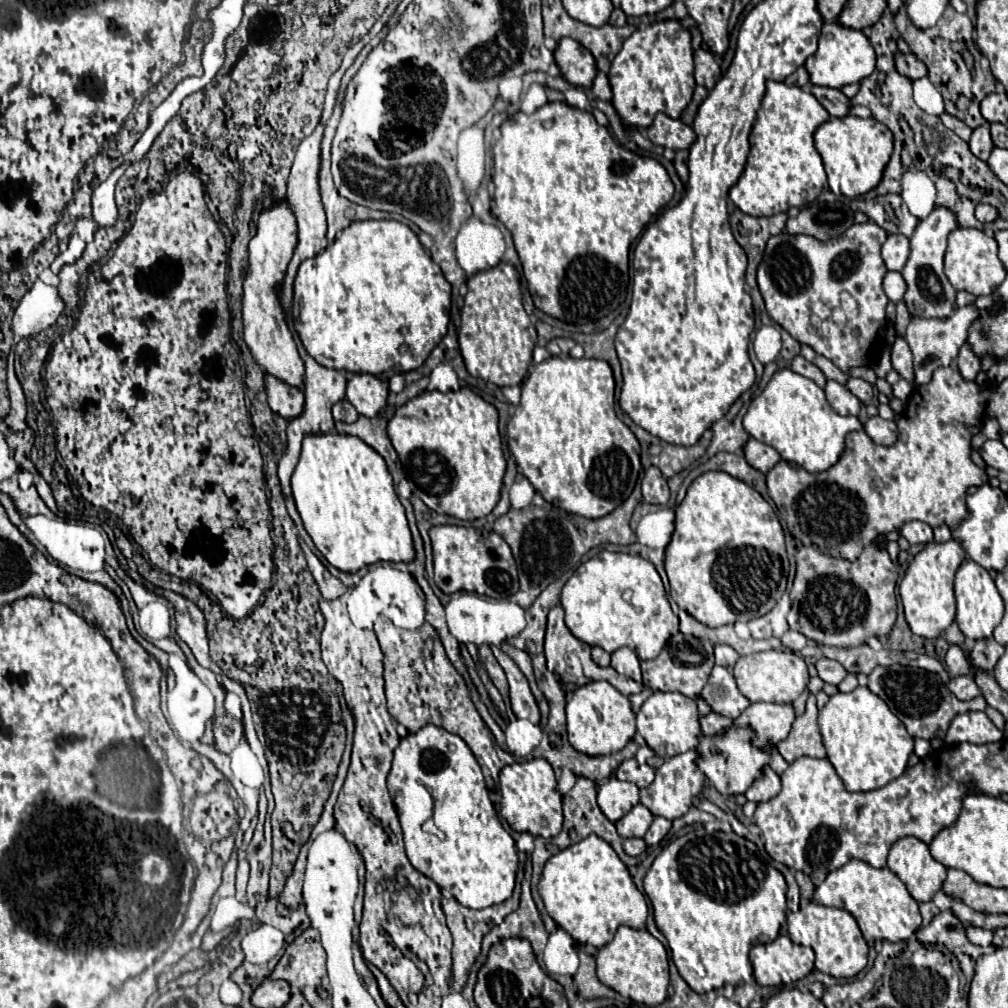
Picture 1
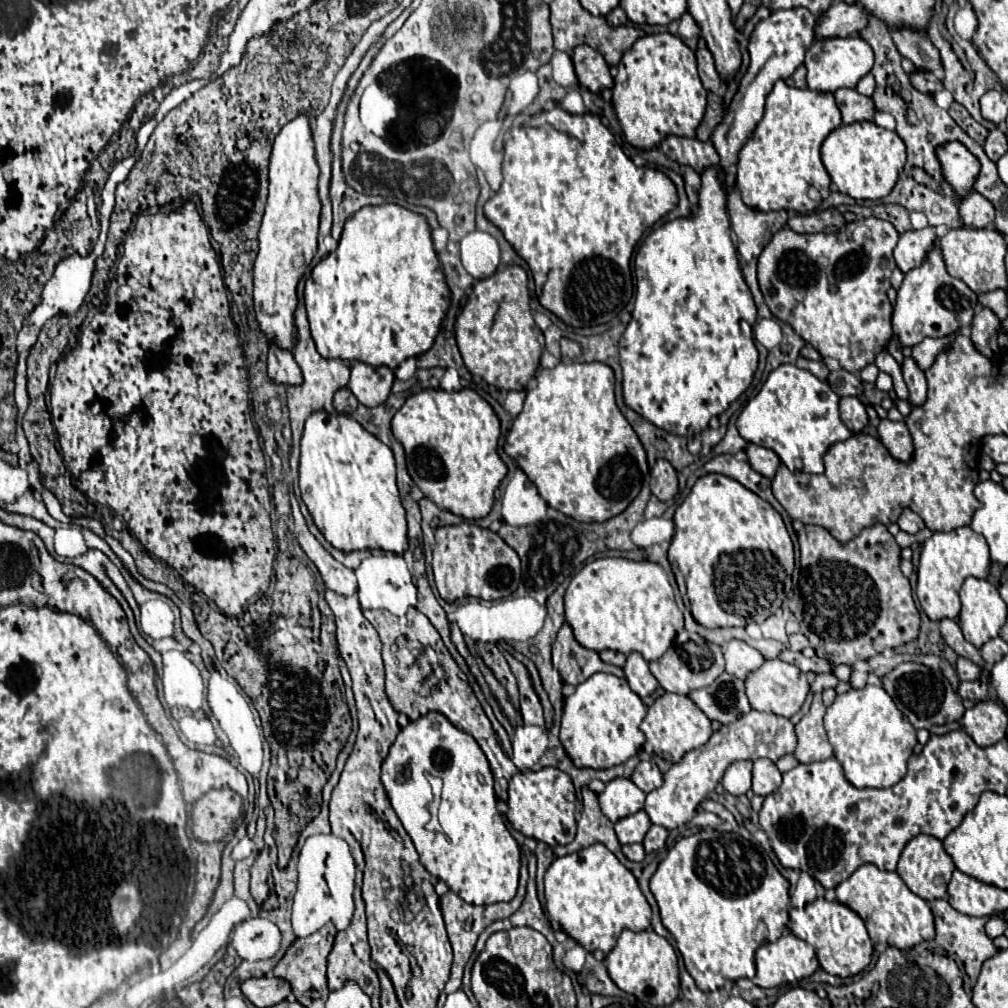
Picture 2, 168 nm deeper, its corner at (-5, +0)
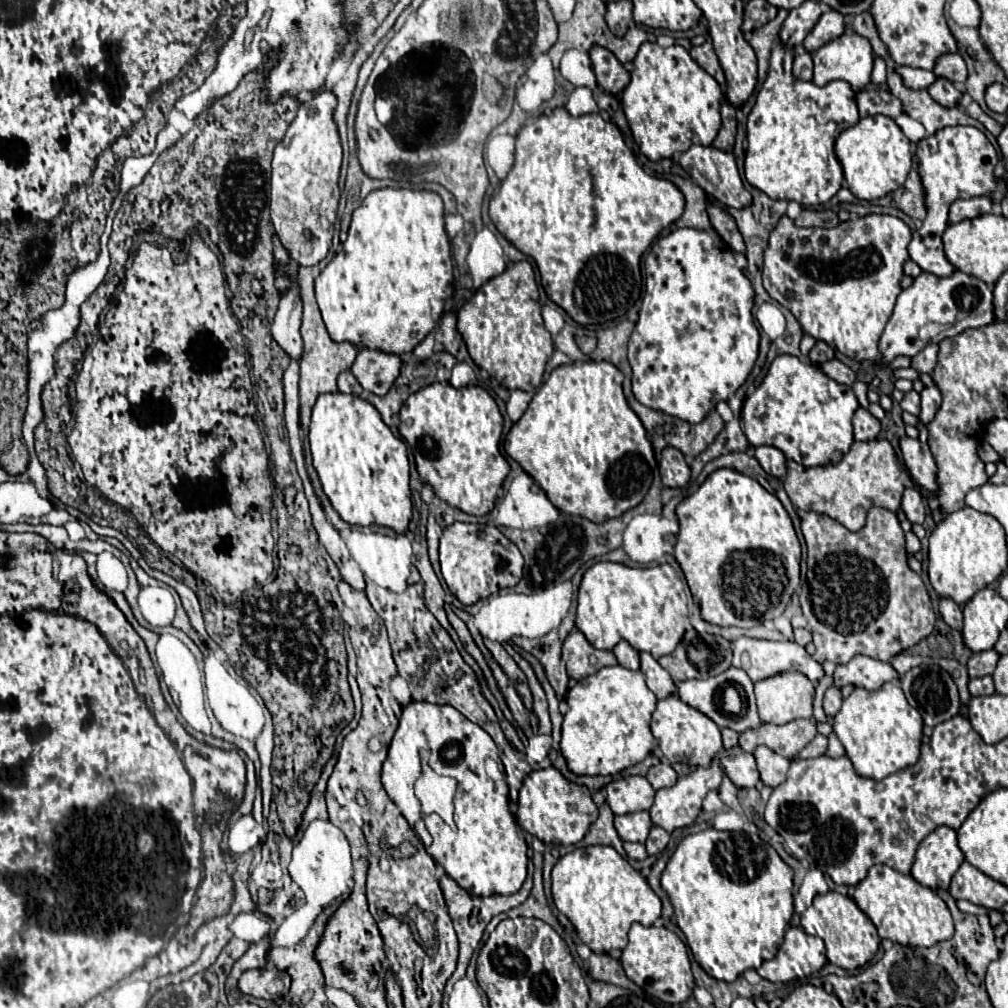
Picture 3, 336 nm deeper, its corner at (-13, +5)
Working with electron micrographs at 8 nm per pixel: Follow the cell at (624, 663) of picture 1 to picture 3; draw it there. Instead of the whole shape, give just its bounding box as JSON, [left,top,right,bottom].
[641,653,675,699]

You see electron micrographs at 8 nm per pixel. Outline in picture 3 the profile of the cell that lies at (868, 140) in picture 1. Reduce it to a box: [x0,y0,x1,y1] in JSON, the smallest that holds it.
[835,115,913,201]

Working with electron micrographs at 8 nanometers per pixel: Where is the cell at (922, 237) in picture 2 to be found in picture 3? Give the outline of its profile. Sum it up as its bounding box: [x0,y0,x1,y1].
[907,127,1005,275]

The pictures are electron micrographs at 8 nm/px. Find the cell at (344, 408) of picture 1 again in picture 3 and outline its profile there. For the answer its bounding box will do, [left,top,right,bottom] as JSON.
[337,371,363,395]

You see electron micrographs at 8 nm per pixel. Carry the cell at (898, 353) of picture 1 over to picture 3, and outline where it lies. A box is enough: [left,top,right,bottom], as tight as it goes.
[919,387,941,423]

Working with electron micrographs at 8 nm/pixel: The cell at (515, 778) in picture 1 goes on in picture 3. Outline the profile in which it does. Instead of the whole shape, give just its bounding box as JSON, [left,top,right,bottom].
[517,767,597,845]

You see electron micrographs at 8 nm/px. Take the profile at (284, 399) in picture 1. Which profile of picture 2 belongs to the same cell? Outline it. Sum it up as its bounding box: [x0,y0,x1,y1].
[267,344,301,384]

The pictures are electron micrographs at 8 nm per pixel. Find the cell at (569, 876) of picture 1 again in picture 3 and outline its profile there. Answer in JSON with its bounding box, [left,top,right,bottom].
[553,847,661,953]

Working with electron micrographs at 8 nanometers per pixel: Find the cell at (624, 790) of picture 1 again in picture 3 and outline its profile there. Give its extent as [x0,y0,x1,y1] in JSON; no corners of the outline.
[605,775,655,815]

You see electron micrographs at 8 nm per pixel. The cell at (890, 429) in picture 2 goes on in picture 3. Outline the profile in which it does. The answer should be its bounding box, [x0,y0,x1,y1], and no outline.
[899,437,937,491]

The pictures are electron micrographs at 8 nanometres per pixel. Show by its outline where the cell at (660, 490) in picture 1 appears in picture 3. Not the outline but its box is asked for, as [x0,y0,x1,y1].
[659,447,691,487]

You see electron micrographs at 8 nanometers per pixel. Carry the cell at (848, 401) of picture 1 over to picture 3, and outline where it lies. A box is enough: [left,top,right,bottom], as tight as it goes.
[853,407,881,441]

